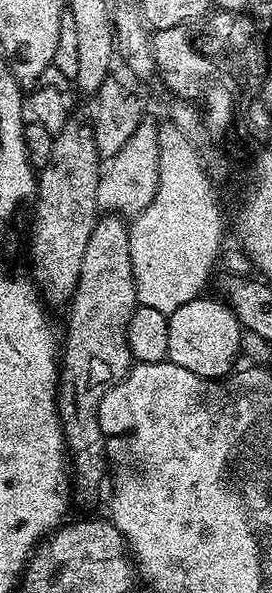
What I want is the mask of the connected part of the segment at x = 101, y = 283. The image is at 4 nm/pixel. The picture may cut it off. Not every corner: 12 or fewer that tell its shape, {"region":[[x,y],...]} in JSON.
{"region":[[99,217],[62,336],[74,488],[104,480],[98,406],[134,361],[129,225]]}

